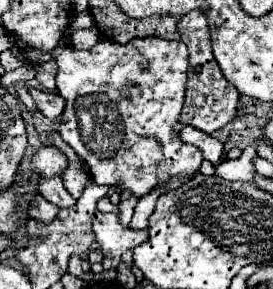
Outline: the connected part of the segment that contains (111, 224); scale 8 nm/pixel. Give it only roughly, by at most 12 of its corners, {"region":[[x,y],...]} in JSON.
{"region":[[97,212],[93,230],[105,270],[123,252],[147,242],[147,230],[121,226],[117,214]]}

